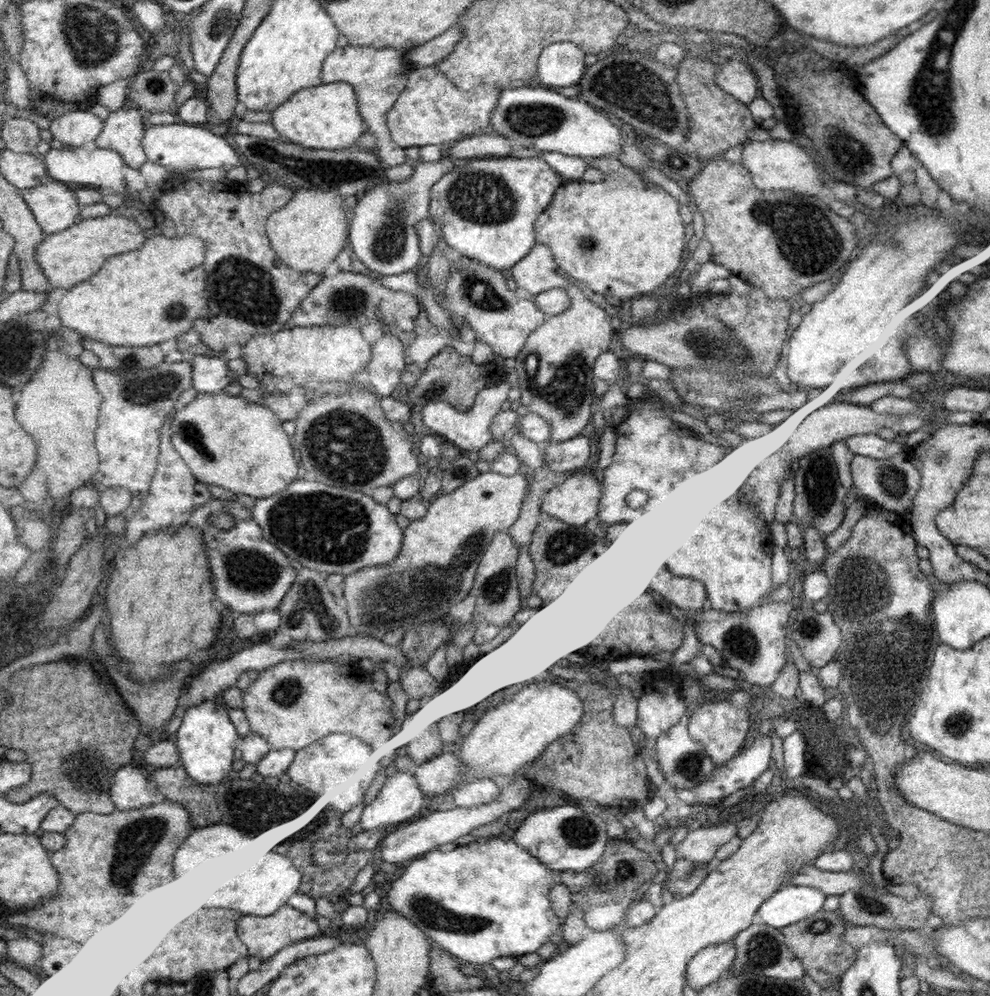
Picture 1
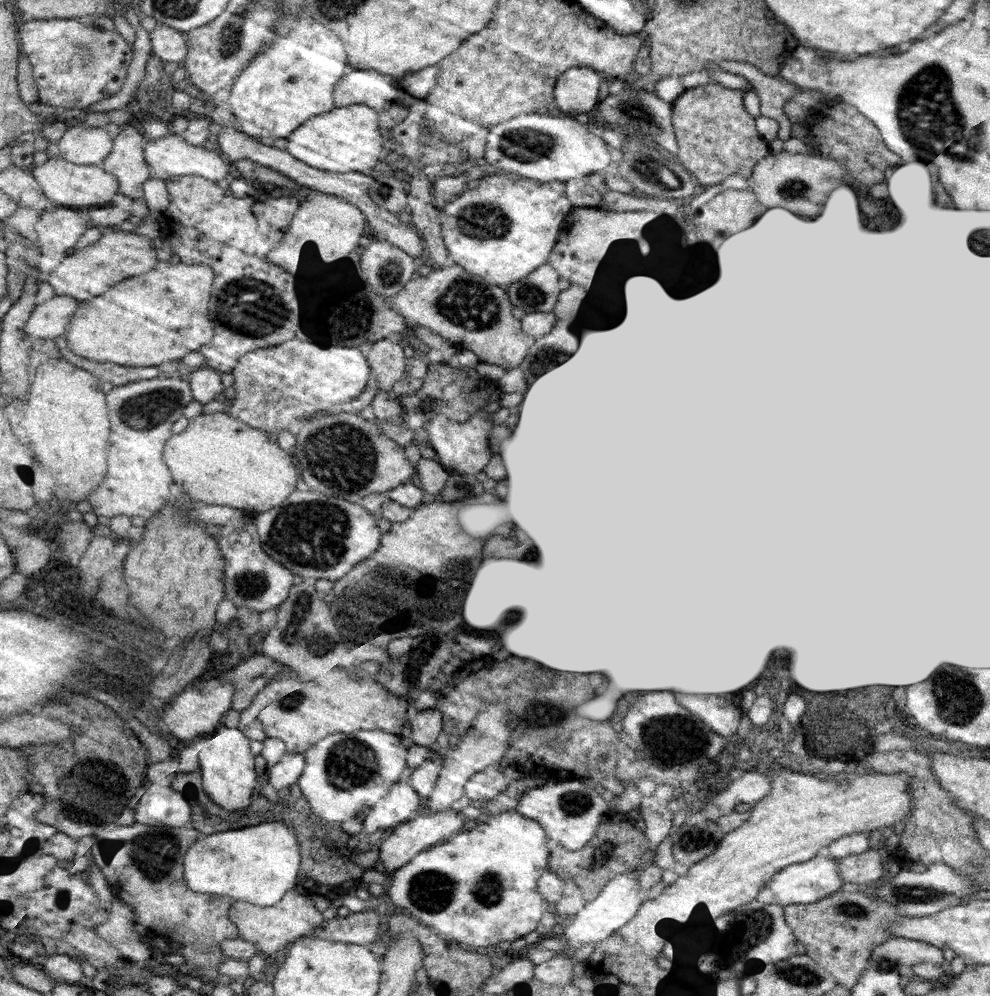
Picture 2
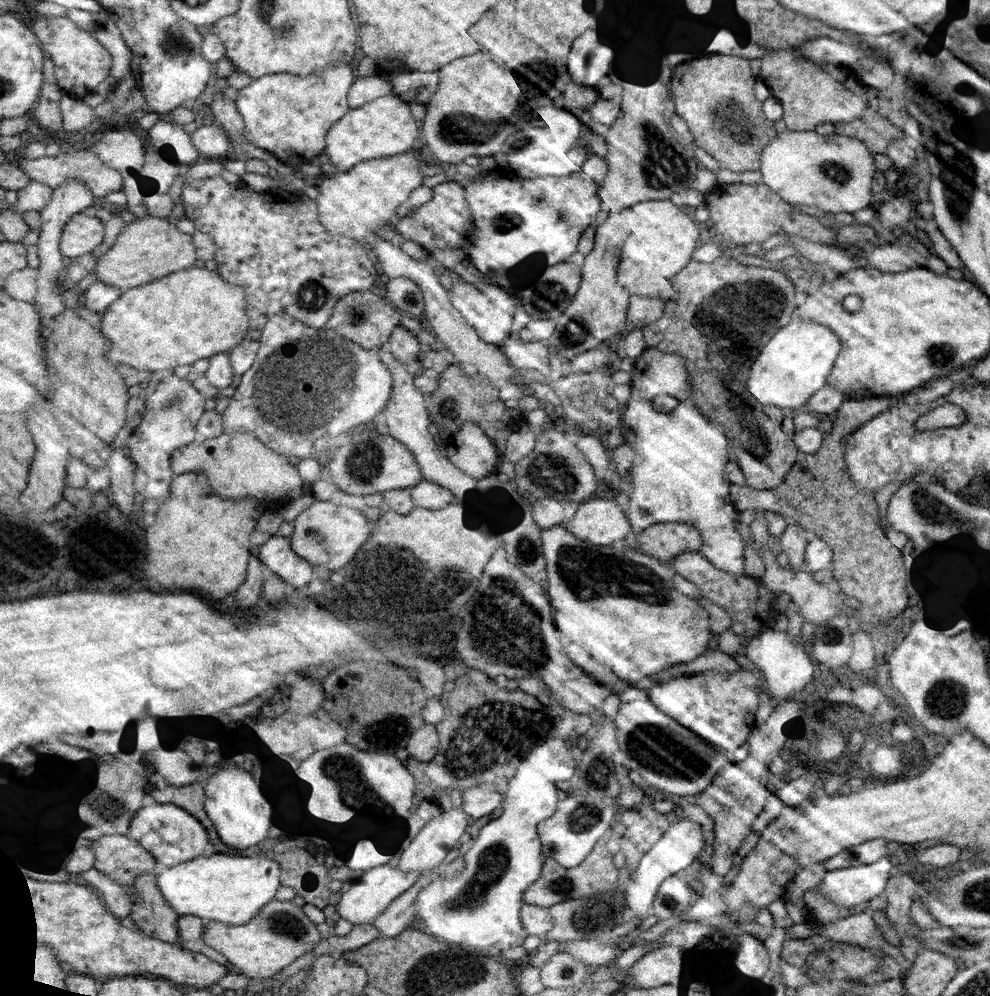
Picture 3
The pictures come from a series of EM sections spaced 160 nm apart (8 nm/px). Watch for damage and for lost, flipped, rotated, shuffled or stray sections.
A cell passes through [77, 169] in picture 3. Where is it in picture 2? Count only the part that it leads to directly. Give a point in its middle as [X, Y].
[66, 184]

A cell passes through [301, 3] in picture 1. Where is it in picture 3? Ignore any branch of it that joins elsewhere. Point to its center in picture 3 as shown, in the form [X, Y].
[288, 116]

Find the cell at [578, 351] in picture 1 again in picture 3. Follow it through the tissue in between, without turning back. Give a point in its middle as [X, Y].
[644, 163]

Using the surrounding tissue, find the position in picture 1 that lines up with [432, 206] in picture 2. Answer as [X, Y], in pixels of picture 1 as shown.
[428, 183]

